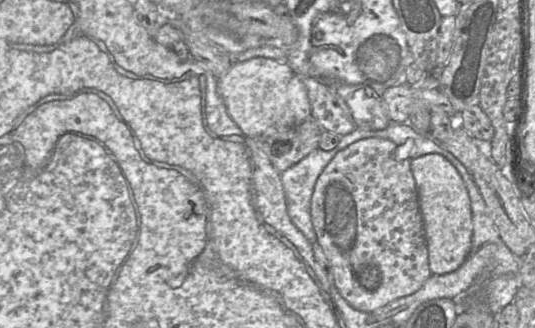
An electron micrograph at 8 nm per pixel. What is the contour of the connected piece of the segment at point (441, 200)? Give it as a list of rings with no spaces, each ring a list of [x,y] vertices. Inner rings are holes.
[[[440,154],[412,159],[410,170],[418,193],[429,269],[433,275],[453,272],[466,261],[472,245],[472,214],[465,185],[456,168]]]

